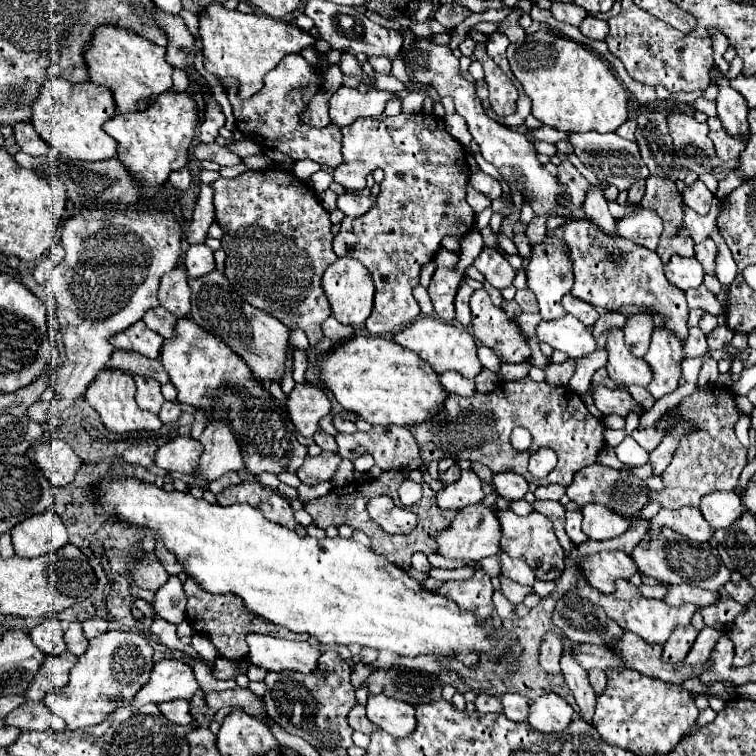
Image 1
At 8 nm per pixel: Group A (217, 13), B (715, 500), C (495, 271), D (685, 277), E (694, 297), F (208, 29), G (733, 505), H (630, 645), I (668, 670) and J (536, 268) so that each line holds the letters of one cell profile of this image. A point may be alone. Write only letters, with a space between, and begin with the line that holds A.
A F
B G
C
D
E
H I
J

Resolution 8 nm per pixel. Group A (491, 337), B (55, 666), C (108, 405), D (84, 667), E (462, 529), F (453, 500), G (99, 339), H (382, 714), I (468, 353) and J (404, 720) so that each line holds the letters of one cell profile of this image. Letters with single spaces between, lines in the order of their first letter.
A
B
C
D
E
F
G
H J
I

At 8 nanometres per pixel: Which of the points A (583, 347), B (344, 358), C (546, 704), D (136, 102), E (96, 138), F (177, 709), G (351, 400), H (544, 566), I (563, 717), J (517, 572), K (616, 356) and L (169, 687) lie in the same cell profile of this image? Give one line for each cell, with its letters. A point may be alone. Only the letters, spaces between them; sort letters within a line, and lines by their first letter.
A
B G
C I
D
E
F
H
J
K
L

